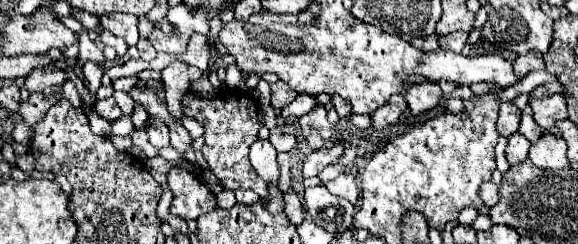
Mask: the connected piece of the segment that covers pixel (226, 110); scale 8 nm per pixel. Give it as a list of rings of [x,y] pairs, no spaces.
[[[221,91],[211,99],[197,99],[197,97],[183,97],[185,115],[197,119],[205,127],[205,145],[201,149],[211,173],[221,181],[225,189],[253,189],[261,201],[269,201],[267,183],[259,179],[255,169],[249,163],[249,147],[259,139],[257,131],[261,129],[259,121],[259,107],[255,97],[243,95],[241,91]]]

